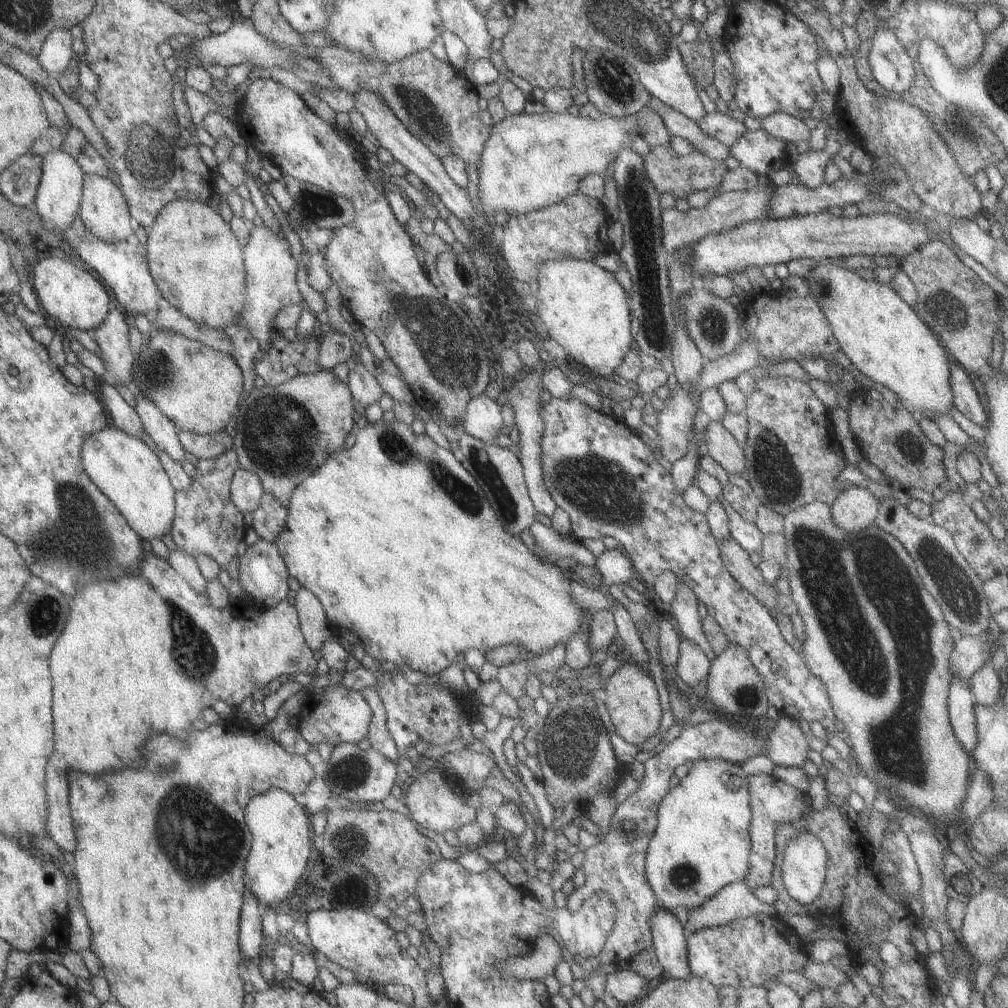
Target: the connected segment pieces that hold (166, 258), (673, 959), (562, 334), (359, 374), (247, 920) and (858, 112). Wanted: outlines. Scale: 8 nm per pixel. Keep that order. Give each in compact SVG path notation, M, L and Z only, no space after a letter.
M173 198L146 229L147 268L163 303L177 308L189 320L231 332L243 306L242 247L228 223L208 203Z
M656 910L649 917L648 927L659 966L671 978L689 978L691 972L687 966L685 932L675 915L665 910Z
M551 258L541 262L536 269L537 292L532 298L535 299L536 323L539 328L577 364L586 366L595 375L610 378L617 364L621 363L621 358L632 350L628 296L622 286L615 280L613 273L583 258Z
M357 365L349 369L347 384L352 400L357 400L362 408L377 403L383 392L372 373L364 366Z
M245 888L238 926L238 947L241 950L242 959L247 958L252 962L258 959L262 941L260 918L263 909L259 901Z
M840 80L839 88L835 97L835 107L833 115L837 119L838 130L847 136L848 141L853 142L860 147L865 153L871 155L893 156L894 160L905 172L907 178L913 186L913 192L925 210L933 215L941 214L952 219L970 219L977 214L982 213L981 198L982 195L977 192L973 185L972 179L965 176L965 172L957 166L957 160L949 152L947 144L943 144L941 136L933 132L933 124L929 124L929 118L923 114L921 108L916 108L907 102L901 102L899 97L890 94L887 98L875 95L866 89L856 80Z

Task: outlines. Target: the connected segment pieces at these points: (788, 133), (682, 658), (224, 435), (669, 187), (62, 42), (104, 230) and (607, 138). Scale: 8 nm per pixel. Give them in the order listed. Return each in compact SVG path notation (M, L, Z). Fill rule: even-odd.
M775 112L759 119L761 129L770 136L779 138L785 143L807 141L810 130L803 124L802 120L794 118L789 114Z
M679 638L676 675L688 686L706 680L710 660L689 640Z
M225 430L211 435L177 431L176 435L184 450L199 459L210 459L233 448L232 437Z
M660 145L650 147L649 152L641 156L643 173L651 187L658 195L671 194L675 199L687 199L689 194L709 187L717 190L727 170L725 159L714 160L704 156L697 150L689 152L686 156L681 156L675 153L671 147Z
M69 29L52 30L41 43L39 52L35 58L37 64L49 74L56 76L58 72L68 67L69 61L74 56L71 50L73 37Z
M85 173L82 178L82 195L78 206L78 217L84 230L100 241L114 243L124 241L134 232L134 223L128 213L126 200L120 188L109 177Z
M550 111L541 114L506 114L499 123L492 125L489 138L483 144L479 164L477 164L477 180L473 187L481 206L479 210L492 217L496 212L505 212L508 216L518 216L525 212L539 210L564 200L578 190L577 184L583 176L588 174L602 175L610 161L617 158L623 146L630 146L634 135L641 136L636 130L637 114L626 116L606 116L601 113L599 118L587 116L571 116L567 112L553 113Z

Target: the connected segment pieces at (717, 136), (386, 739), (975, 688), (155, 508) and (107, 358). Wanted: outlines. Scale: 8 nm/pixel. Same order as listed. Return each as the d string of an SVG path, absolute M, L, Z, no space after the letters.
M718 111L711 112L711 114L703 114L701 119L694 123L703 134L711 136L711 138L729 148L746 130L743 123L737 122L727 114L721 114Z
M363 687L360 691L371 711L365 737L371 744L372 749L395 763L399 752L397 752L395 743L386 727L383 703L380 701L379 695L371 687Z
M990 658L981 666L977 668L968 684L970 685L970 692L973 695L974 704L979 704L983 708L995 704L995 700L1000 696L1003 684L999 682L997 671L991 668Z
M107 425L101 430L88 434L83 439L80 459L85 474L89 480L111 501L119 514L127 521L129 528L142 540L160 539L170 531L174 520L174 488L170 485L168 476L163 470L161 461L141 439L129 436L113 425Z
M111 309L105 318L89 334L99 347L104 371L97 381L114 386L119 382L131 386L134 380L134 362L128 345L127 316L117 309Z

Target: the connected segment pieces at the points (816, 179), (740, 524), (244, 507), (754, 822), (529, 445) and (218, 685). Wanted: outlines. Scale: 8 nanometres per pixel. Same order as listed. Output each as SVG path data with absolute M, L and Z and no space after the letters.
M829 138L827 146L824 144L819 150L799 154L793 160L792 169L801 187L808 190L823 184L824 168L830 163L833 152L837 152L837 144L833 138Z
M719 495L716 500L721 502L725 514L728 518L728 529L730 539L735 541L745 552L759 553L763 544L763 534L754 526L753 523L745 522Z
M237 467L230 480L228 498L242 514L252 513L259 504L263 489L258 476L247 469Z
M756 774L748 775L748 801L751 811L751 820L748 824L748 837L750 840L750 855L748 856L747 874L744 876L747 890L752 891L756 886L771 885L771 872L773 868L773 858L775 856L775 843L773 842L773 832L775 826L789 824L803 817L810 806L806 803L808 800L806 792L794 789L783 781L777 781L773 775Z
M532 370L530 373L516 376L513 384L509 387L509 391L501 393L501 402L508 401L513 409L514 425L519 431L519 455L518 459L522 466L526 491L529 500L532 502L533 508L537 514L545 514L550 516L555 510L556 504L547 492L542 481L542 472L540 469L540 438L542 435L542 420L539 416L539 407L543 404L539 402L539 392L541 391L540 384L541 372Z
M148 549L144 552L144 557L138 563L135 569L129 573L119 575L119 578L113 580L103 580L103 582L89 582L85 584L81 590L75 592L75 596L69 600L69 614L63 626L61 636L57 638L51 654L49 654L49 674L51 674L51 694L53 700L51 703L52 716L52 733L53 733L53 752L49 755L44 770L44 789L46 792L46 831L48 842L55 846L58 851L73 852L75 850L75 838L73 838L73 826L71 826L71 818L69 818L69 808L67 808L67 788L63 790L59 786L59 782L63 780L61 776L67 776L69 770L77 770L77 772L107 772L107 770L119 770L119 768L127 768L127 766L135 766L133 762L139 760L141 748L145 738L151 732L165 732L167 736L185 740L193 731L192 720L200 718L201 711L210 707L215 700L222 700L234 710L237 710L239 704L244 698L251 696L255 690L263 689L271 682L273 678L285 679L289 673L314 674L316 668L316 660L313 654L307 648L304 638L302 637L294 600L291 597L285 597L281 602L272 607L265 607L263 612L257 612L257 620L245 619L236 608L229 604L222 609L214 609L208 604L205 594L197 594L191 586L171 568L171 565L165 560L156 557Z

